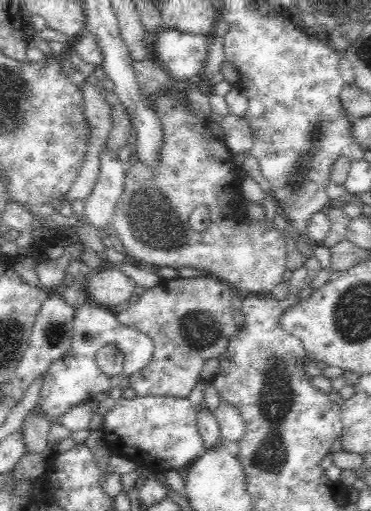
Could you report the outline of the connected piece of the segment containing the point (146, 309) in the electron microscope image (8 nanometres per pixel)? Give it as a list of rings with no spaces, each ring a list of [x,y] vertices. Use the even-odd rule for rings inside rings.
[[[200,273],[195,277],[173,275],[147,288],[138,300],[115,316],[125,327],[135,328],[153,340],[150,363],[131,373],[130,386],[139,395],[187,398],[209,359],[219,358],[228,351],[230,337],[238,330],[231,306],[236,291],[221,280]]]

